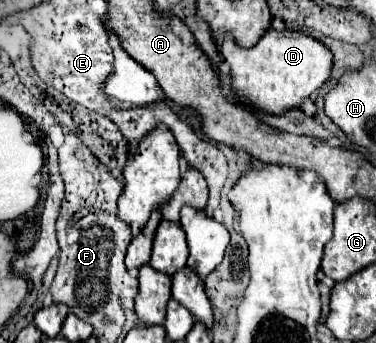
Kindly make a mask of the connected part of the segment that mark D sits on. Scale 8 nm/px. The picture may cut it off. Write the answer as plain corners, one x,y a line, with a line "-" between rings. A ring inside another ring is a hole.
270,28
252,48
240,48
226,38
220,52
230,64
232,92
242,104
266,114
284,114
298,108
306,98
314,96
332,74
332,52
318,40
288,30
276,32

